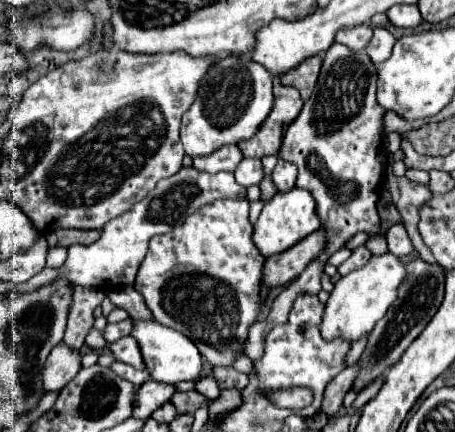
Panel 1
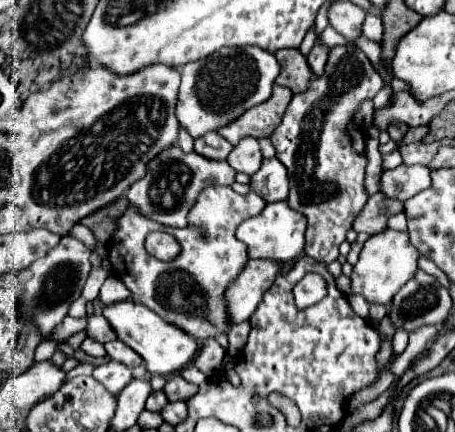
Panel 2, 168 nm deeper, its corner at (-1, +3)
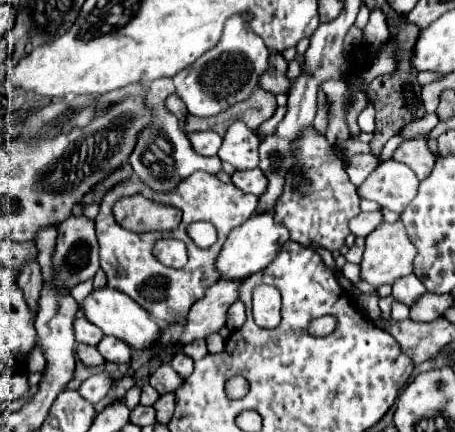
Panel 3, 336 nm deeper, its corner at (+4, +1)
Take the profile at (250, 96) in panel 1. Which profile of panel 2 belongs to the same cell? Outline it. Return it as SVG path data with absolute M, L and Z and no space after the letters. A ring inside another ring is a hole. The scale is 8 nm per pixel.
M257 46L221 48L207 58L189 62L181 68L181 88L177 102L177 120L193 138L217 132L235 122L249 108L263 104L273 96L273 84L279 76L275 56Z

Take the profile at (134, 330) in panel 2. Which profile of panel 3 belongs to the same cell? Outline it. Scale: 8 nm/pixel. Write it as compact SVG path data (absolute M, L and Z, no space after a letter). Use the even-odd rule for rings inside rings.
M104 286L104 288L94 288L82 302L82 312L84 316L96 324L104 334L110 334L110 336L116 336L120 340L124 340L128 346L132 348L144 348L144 346L150 346L154 340L156 340L156 334L160 330L160 326L150 320L148 312L136 304L132 298L128 298L126 294L110 288L110 286Z

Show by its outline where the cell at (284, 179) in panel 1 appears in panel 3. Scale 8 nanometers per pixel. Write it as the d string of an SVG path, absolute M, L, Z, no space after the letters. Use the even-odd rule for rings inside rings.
M260 168L236 170L236 172L232 174L232 182L234 182L234 186L238 186L240 190L250 192L250 194L256 194L256 196L260 196L260 194L264 192L264 186L268 184L268 180L264 178L264 174L262 174Z

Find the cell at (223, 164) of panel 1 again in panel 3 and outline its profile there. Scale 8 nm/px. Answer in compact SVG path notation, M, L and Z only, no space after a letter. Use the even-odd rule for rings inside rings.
M190 132L188 134L194 150L204 156L216 156L222 144L222 138L216 132Z

